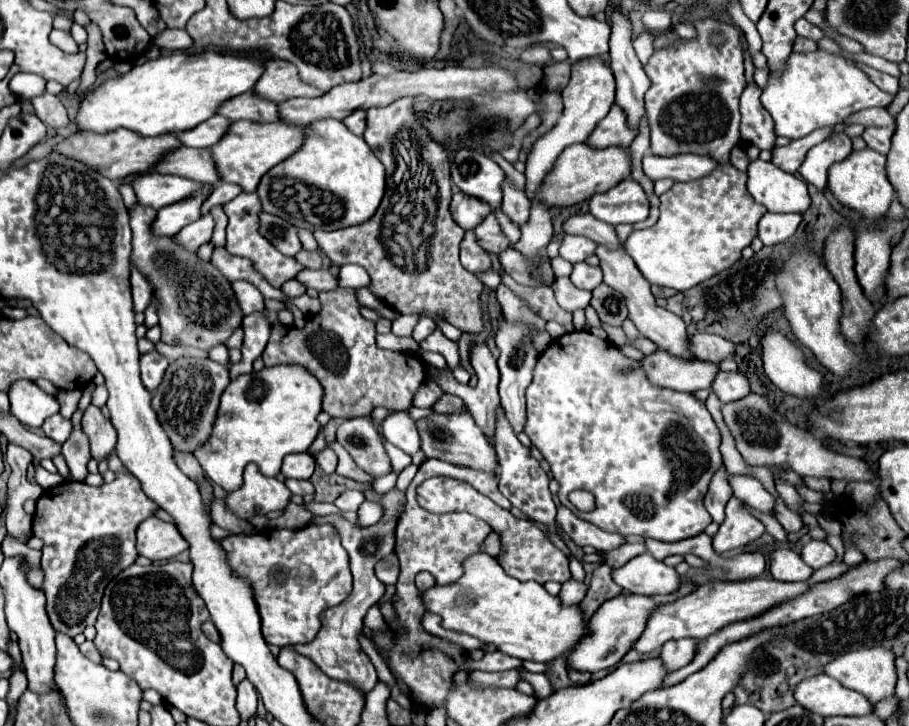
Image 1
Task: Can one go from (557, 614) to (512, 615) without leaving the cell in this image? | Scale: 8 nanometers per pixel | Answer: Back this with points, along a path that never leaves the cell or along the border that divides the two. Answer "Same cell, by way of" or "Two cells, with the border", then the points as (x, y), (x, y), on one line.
Same cell, by way of (534, 611)

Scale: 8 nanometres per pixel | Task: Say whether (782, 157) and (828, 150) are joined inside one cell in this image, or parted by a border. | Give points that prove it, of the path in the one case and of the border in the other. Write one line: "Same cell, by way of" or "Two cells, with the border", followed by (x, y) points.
Two cells, with the border (798, 171), (805, 160), (808, 150), (817, 143), (829, 138), (833, 133)

